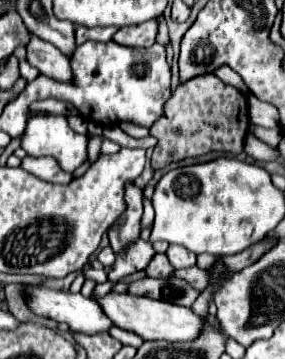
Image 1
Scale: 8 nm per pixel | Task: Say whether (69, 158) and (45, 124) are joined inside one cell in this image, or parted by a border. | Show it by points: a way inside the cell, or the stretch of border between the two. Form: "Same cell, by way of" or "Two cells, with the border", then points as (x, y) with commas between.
Same cell, by way of (68, 156)

